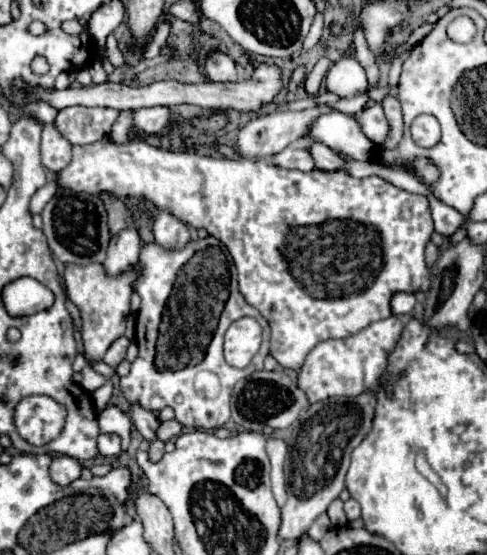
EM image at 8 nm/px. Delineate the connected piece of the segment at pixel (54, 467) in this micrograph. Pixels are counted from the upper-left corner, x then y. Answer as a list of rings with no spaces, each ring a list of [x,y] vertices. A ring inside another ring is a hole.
[[[58,456],[50,464],[50,478],[58,486],[68,486],[70,482],[80,478],[80,470],[82,470],[82,466],[78,460],[74,460],[70,456]]]

